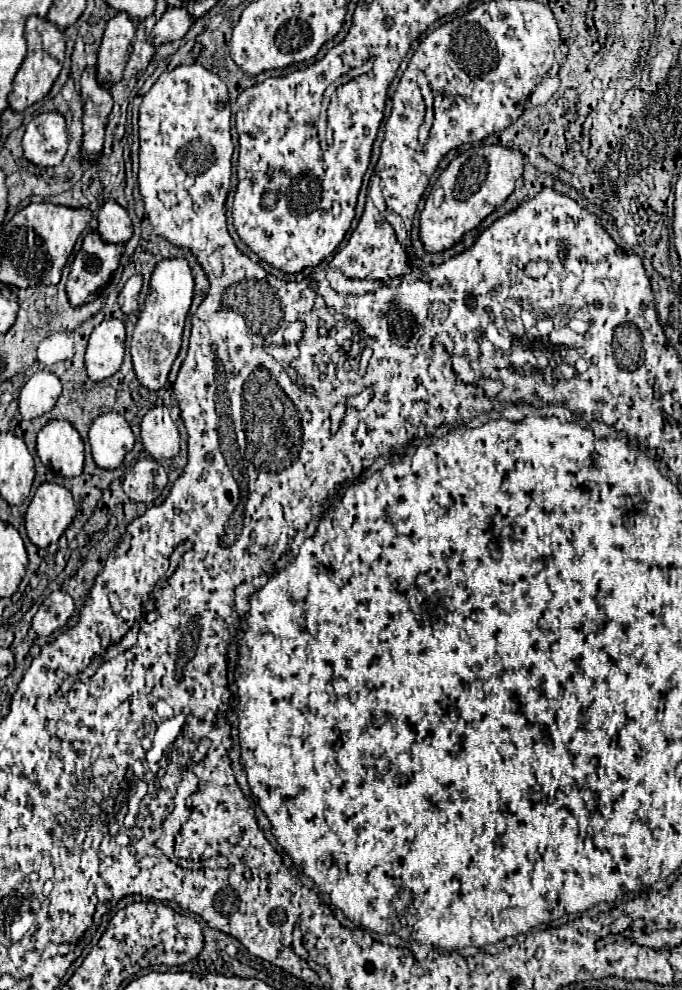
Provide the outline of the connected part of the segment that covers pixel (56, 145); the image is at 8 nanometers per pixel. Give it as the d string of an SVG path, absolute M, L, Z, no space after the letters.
M46 112L34 116L22 138L24 156L36 166L56 166L68 150L66 120L60 112Z

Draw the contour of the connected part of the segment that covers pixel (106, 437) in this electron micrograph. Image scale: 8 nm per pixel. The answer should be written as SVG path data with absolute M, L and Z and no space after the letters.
M108 412L94 420L88 442L96 466L104 470L116 470L124 456L132 450L134 434L120 414Z

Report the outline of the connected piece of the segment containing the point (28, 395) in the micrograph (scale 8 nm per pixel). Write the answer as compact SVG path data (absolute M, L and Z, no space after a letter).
M36 372L20 390L18 410L22 418L32 420L52 410L60 392L62 392L62 384L52 372Z

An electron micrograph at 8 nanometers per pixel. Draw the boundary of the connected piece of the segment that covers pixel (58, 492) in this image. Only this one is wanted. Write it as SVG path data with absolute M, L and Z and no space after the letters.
M40 484L26 512L26 532L34 546L48 548L76 516L72 494L60 484Z

